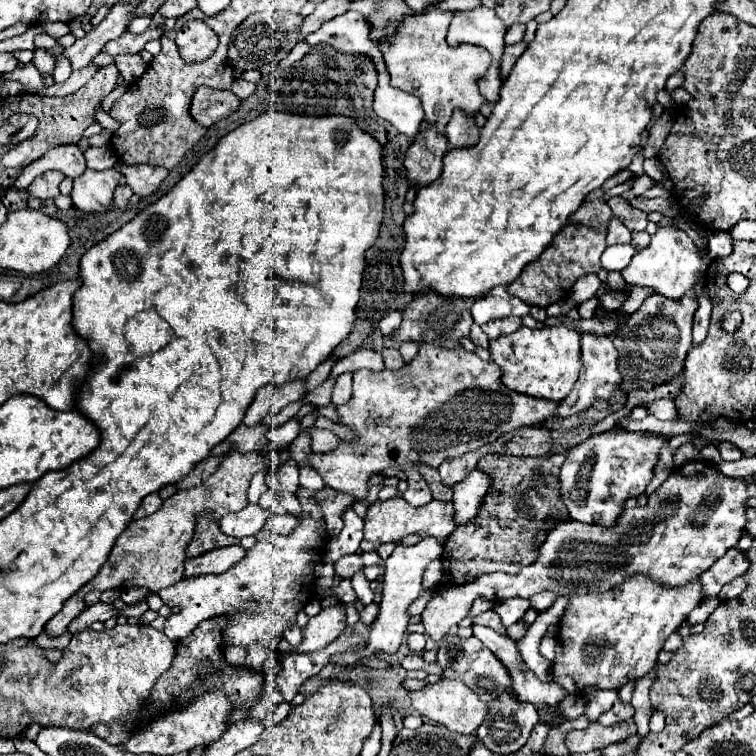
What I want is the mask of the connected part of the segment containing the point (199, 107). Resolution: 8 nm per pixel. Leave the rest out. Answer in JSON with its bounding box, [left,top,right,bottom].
[191,86,241,128]

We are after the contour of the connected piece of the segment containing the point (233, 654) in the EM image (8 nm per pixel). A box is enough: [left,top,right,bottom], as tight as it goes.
[225,646,247,666]

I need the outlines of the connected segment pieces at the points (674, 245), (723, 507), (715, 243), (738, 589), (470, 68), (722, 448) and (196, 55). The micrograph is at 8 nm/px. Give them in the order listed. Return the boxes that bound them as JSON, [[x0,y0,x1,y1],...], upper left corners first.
[[621,226,707,300],[423,468,747,640],[707,232,733,260],[719,578,745,600],[381,4,491,134],[717,442,743,460],[177,20,217,62]]

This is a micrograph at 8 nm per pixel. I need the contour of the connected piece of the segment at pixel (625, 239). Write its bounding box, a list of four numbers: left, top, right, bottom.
[606,218,631,246]

